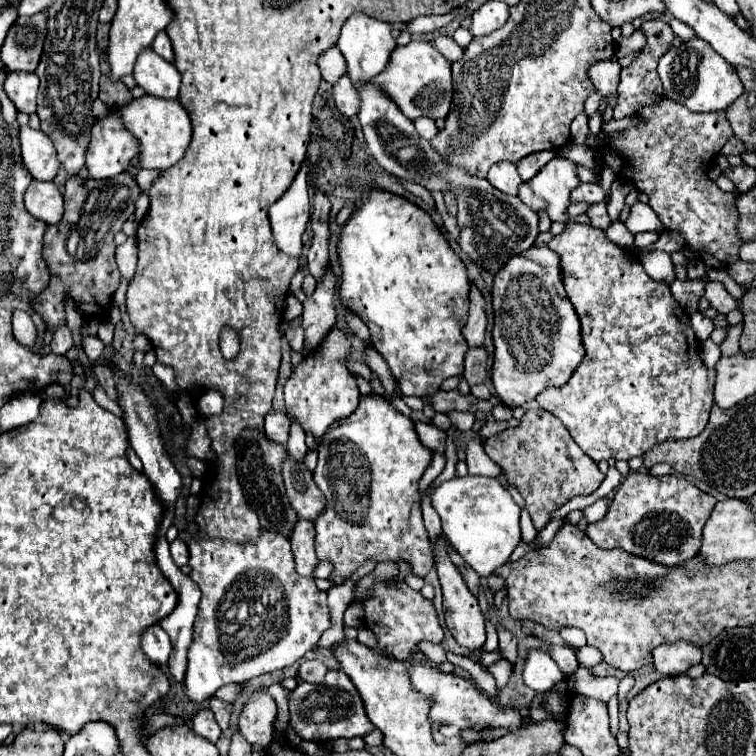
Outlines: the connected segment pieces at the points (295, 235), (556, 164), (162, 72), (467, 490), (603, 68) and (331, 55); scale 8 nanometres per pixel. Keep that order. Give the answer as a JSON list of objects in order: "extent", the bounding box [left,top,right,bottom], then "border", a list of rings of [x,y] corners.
[{"extent":[268,163,310,257],"border":[[[306,163],[298,171],[288,191],[268,209],[268,215],[270,215],[276,247],[290,257],[300,257],[300,251],[302,251],[300,237],[310,219],[310,193],[308,193],[308,183],[306,183]]]},{"extent":[518,157,578,223],"border":[[[554,157],[548,161],[536,177],[524,181],[518,189],[518,197],[536,213],[546,211],[552,221],[568,223],[566,209],[570,205],[570,191],[578,185],[576,165],[570,159]]]},{"extent":[134,49,180,99],"border":[[[146,49],[146,53],[138,55],[134,67],[134,79],[138,87],[142,87],[152,97],[176,99],[180,89],[178,69],[172,63],[162,61],[152,49]]]},{"extent":[432,477,520,577],"border":[[[454,477],[436,487],[436,491],[432,493],[432,507],[442,519],[442,531],[450,545],[480,577],[488,577],[490,573],[494,573],[496,567],[504,565],[520,541],[520,507],[516,505],[512,495],[492,477]]]},{"extent":[588,57,620,97],"border":[[[616,57],[610,59],[602,59],[602,61],[594,61],[588,67],[588,77],[594,83],[594,87],[598,89],[598,93],[602,97],[612,95],[616,97],[616,85],[618,85],[618,73],[620,73],[620,65]]]},{"extent":[318,47,346,85],"border":[[[338,47],[326,49],[326,51],[318,57],[318,65],[320,65],[322,77],[324,77],[328,83],[332,83],[332,85],[346,73],[346,59],[342,57],[342,53],[340,53]]]}]

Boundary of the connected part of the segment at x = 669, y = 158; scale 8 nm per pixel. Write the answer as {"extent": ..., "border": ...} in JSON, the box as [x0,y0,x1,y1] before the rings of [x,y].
{"extent":[600,97,742,265],"border":[[[664,97],[660,103],[642,107],[634,119],[636,123],[632,127],[614,133],[600,145],[604,165],[610,167],[618,179],[634,183],[634,187],[648,193],[648,205],[664,229],[684,235],[686,247],[696,255],[710,253],[724,265],[736,263],[740,259],[738,249],[742,241],[736,235],[738,211],[734,195],[718,189],[706,175],[706,167],[710,167],[732,137],[724,111],[694,113]]]}

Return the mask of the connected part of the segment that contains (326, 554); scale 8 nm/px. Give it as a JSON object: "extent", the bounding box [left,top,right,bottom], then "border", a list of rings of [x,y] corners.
{"extent":[314,395,434,583],"border":[[[362,395],[354,413],[344,419],[338,419],[322,437],[318,447],[318,467],[314,471],[314,481],[318,489],[326,495],[326,511],[318,517],[316,525],[316,555],[318,559],[330,559],[334,563],[334,573],[330,581],[342,583],[352,571],[366,559],[376,561],[398,561],[406,559],[412,565],[412,573],[424,577],[432,567],[434,559],[430,553],[428,533],[422,523],[420,497],[418,497],[418,479],[426,471],[432,453],[420,443],[414,423],[398,413],[390,401],[380,395]]]}

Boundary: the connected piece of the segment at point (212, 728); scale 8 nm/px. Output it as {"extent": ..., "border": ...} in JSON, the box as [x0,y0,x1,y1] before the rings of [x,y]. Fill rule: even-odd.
{"extent":[192,709,220,743],"border":[[[200,709],[194,717],[192,717],[192,731],[202,735],[204,739],[216,743],[216,739],[220,737],[220,729],[218,723],[214,721],[214,715],[210,713],[210,709]]]}

